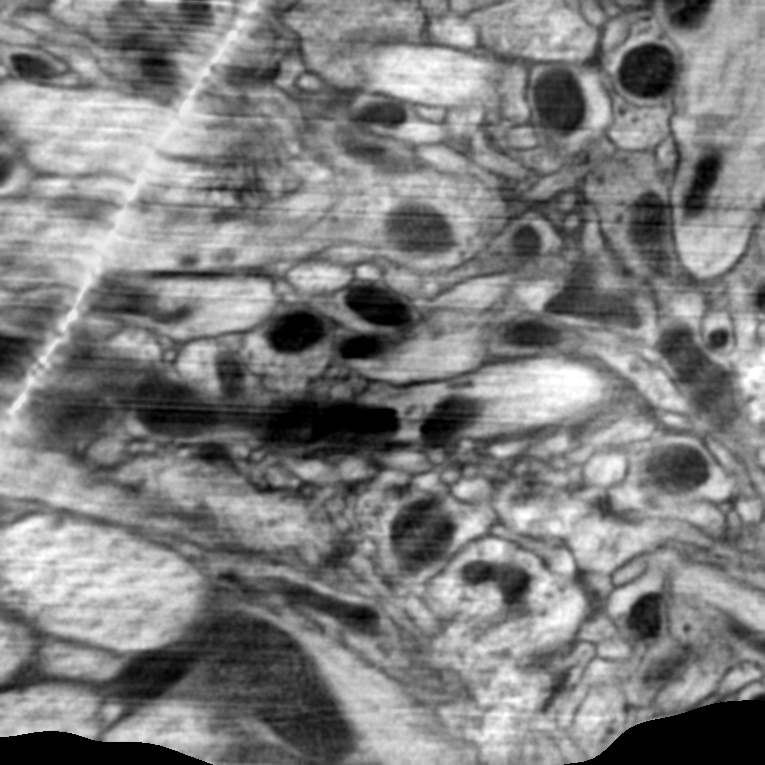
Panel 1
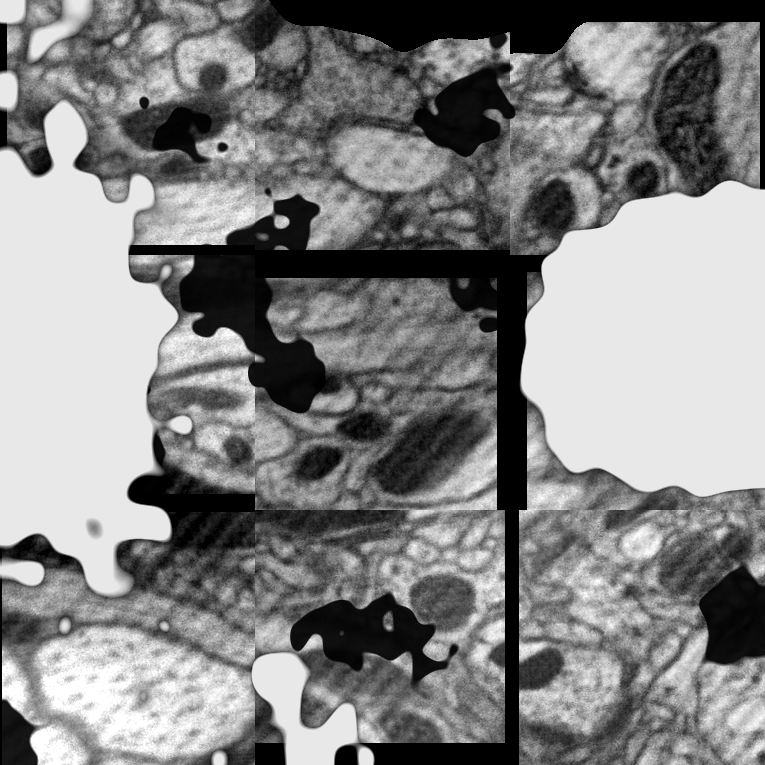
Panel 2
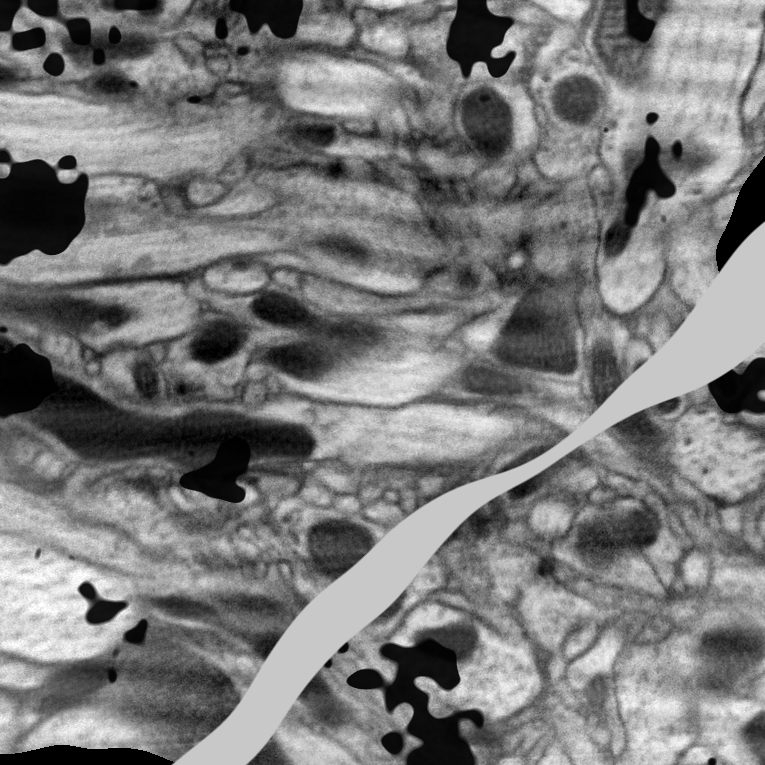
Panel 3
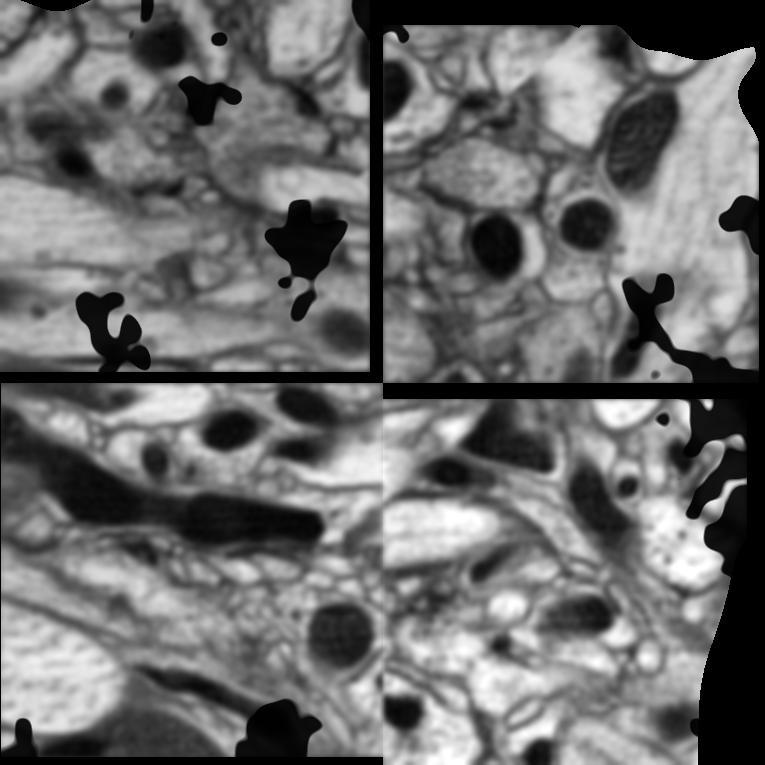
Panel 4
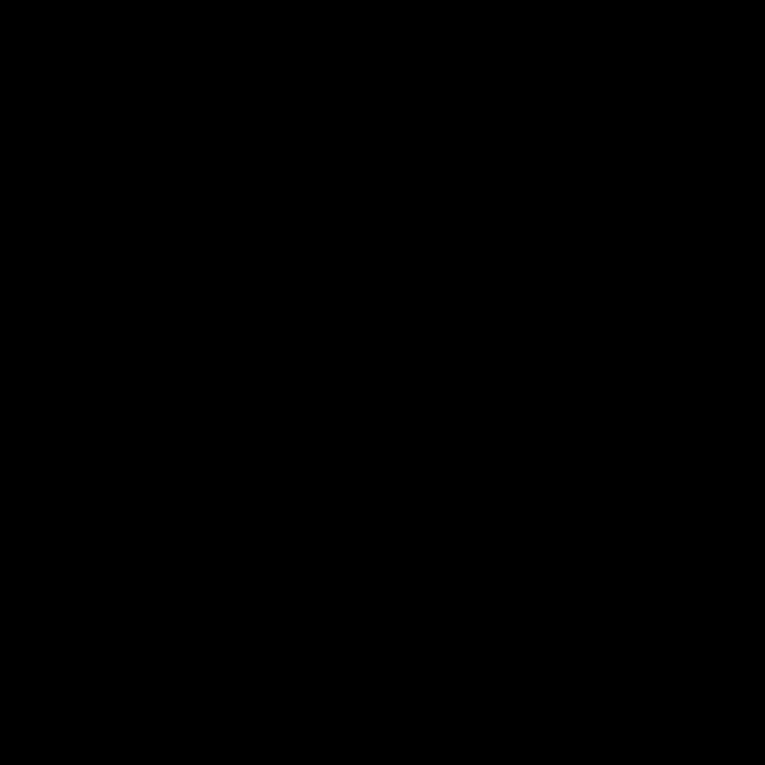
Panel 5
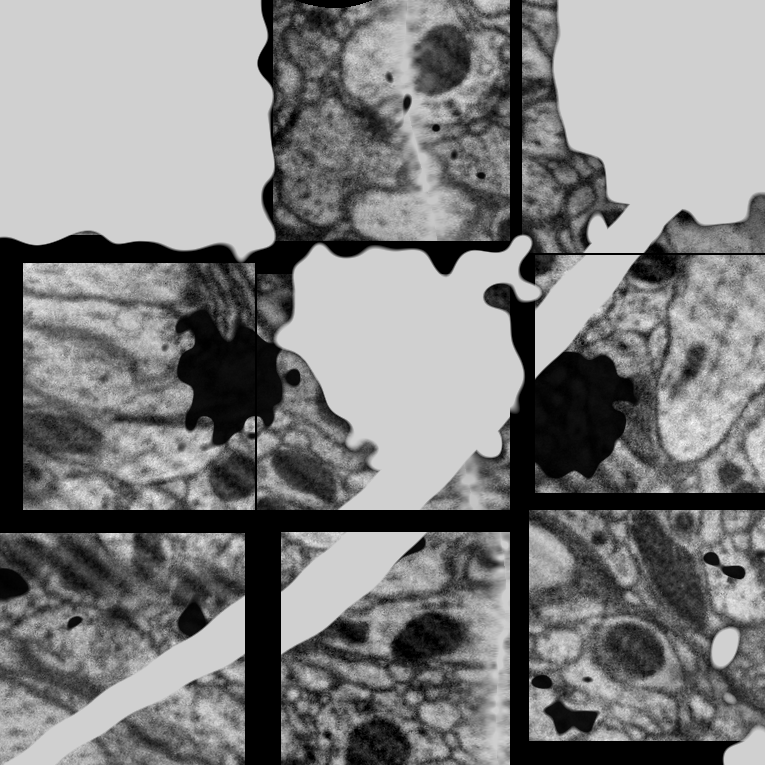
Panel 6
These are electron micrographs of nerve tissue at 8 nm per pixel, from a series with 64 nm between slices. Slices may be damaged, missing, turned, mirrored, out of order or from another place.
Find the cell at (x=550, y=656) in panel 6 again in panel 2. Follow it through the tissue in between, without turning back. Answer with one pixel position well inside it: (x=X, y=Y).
(x=643, y=544)

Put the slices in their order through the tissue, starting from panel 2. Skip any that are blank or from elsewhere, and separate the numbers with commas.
2, 3, 4, 1, 6

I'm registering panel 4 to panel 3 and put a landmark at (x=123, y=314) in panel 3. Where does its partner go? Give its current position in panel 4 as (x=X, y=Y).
(x=136, y=395)

